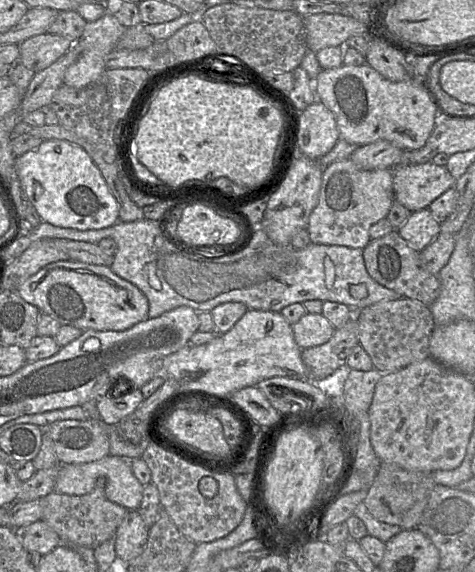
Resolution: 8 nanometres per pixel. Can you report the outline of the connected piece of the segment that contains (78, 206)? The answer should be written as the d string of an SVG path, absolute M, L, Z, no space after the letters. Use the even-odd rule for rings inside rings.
M44 140L35 150L16 157L23 190L42 222L77 230L102 229L119 221L118 203L100 170L80 146L65 140Z

